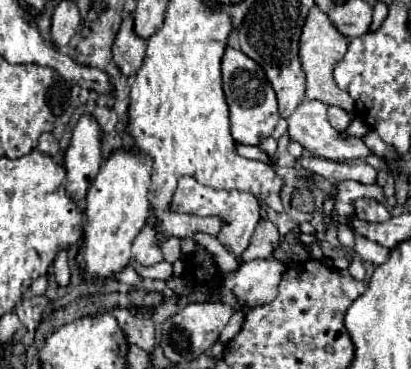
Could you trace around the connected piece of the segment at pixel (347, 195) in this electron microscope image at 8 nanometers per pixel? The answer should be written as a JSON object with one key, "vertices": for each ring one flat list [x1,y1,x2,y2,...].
{"vertices":[[344,180,338,184,338,198,336,198,336,212,340,220,346,220,350,214,354,214,354,200,358,198,372,198,378,202,384,202,382,188,378,184,366,186,356,180]]}

